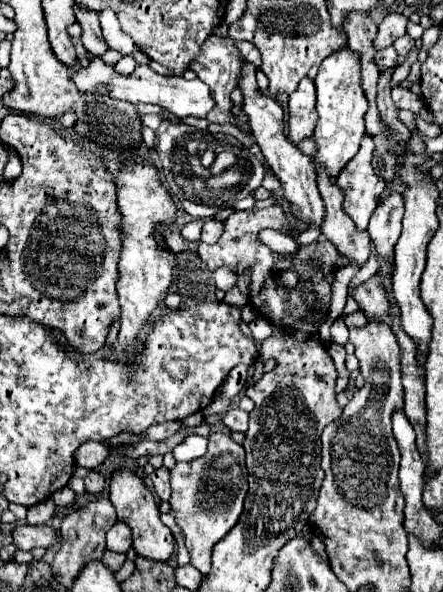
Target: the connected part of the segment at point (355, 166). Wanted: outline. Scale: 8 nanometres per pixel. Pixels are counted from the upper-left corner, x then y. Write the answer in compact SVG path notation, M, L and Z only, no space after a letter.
M365 135L359 153L345 165L341 177L337 177L337 187L343 189L345 201L343 211L353 219L357 231L365 231L371 213L381 205L381 193L385 183L373 173L369 165L373 157L373 137Z

